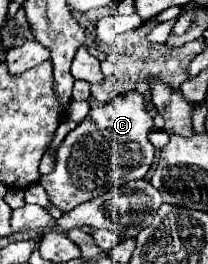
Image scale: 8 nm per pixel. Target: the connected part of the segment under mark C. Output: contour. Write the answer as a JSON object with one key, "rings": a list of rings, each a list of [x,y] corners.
{"rings":[[[138,91],[116,95],[110,103],[92,107],[84,121],[60,143],[56,169],[40,177],[40,185],[46,189],[50,203],[62,213],[68,213],[74,207],[108,193],[108,189],[118,189],[130,181],[144,179],[156,153],[154,145],[148,141],[152,127],[154,121],[144,109],[144,95]]]}

